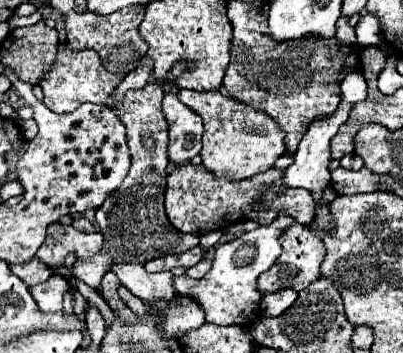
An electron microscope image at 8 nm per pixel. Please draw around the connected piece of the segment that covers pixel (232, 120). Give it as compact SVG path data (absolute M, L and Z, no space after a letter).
M180 89L178 97L190 109L194 109L204 119L204 137L202 137L202 163L216 177L232 175L236 179L246 179L256 173L268 171L274 167L276 159L286 155L284 147L284 131L280 131L278 123L236 99L224 97L220 91L190 91Z

